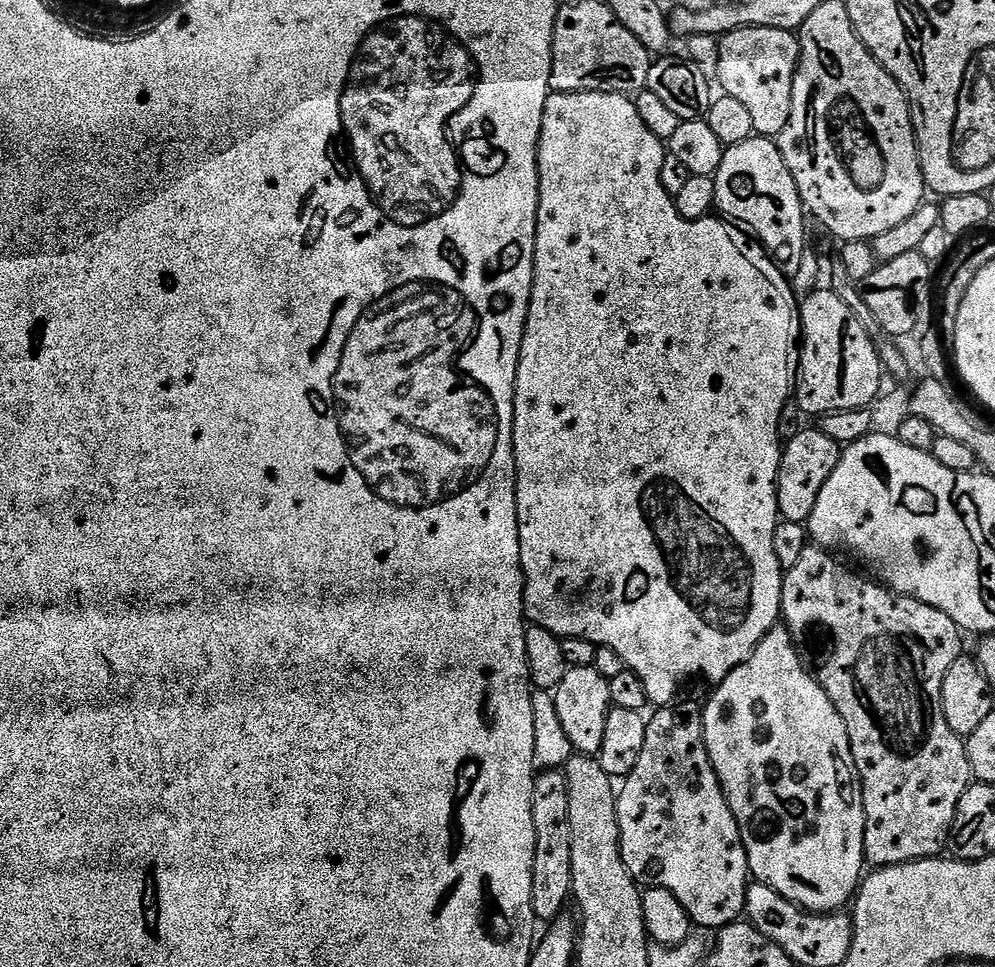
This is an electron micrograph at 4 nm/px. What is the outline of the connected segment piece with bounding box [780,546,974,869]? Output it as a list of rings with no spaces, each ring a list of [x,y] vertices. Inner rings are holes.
[[[809,546],[806,550],[802,550],[802,558],[798,558],[796,565],[784,572],[782,602],[780,603],[782,624],[792,636],[792,645],[800,653],[801,660],[814,669],[814,675],[819,680],[822,690],[826,690],[826,694],[830,698],[830,702],[834,702],[838,714],[842,714],[842,722],[846,722],[846,734],[850,738],[850,750],[854,754],[854,766],[856,773],[860,776],[862,786],[862,802],[866,818],[864,827],[865,861],[873,869],[878,869],[915,860],[931,860],[939,857],[943,853],[940,852],[943,848],[945,851],[949,847],[958,802],[974,780],[965,737],[954,734],[954,730],[950,730],[950,726],[946,726],[946,714],[942,714],[942,682],[946,682],[946,670],[950,670],[950,666],[954,666],[954,662],[962,655],[962,648],[960,648],[962,630],[954,622],[954,618],[942,614],[942,610],[934,610],[934,606],[926,606],[926,602],[918,602],[912,596],[899,596],[897,592],[893,592],[883,583],[871,584],[866,577],[851,572],[846,565],[839,564],[832,556],[835,555],[831,551],[819,546]]]

